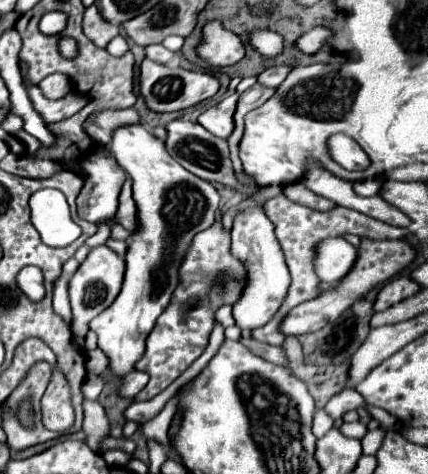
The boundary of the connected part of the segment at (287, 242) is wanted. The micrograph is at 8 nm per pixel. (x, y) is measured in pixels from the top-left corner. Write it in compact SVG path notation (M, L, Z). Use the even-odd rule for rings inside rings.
M283 194L271 198L265 204L265 214L275 224L277 240L281 244L281 250L285 254L285 262L287 262L289 272L291 272L291 286L287 290L287 296L285 296L279 312L275 312L275 316L263 328L251 330L251 336L255 340L263 340L263 342L273 344L273 346L281 346L283 340L285 340L285 336L279 332L279 322L289 314L289 310L303 304L303 302L307 302L307 300L313 300L321 292L321 280L319 280L319 276L315 274L315 268L313 268L315 246L321 240L335 238L335 236L345 236L345 234L357 234L357 236L369 238L369 240L379 240L379 238L395 240L395 238L403 238L403 236L409 234L409 228L397 228L397 226L379 222L375 218L369 218L369 216L361 214L361 212L341 208L341 206L335 206L331 212L315 212L313 208L305 208L301 204L295 204L295 202L287 200ZM289 232L295 232L295 234L289 234Z

